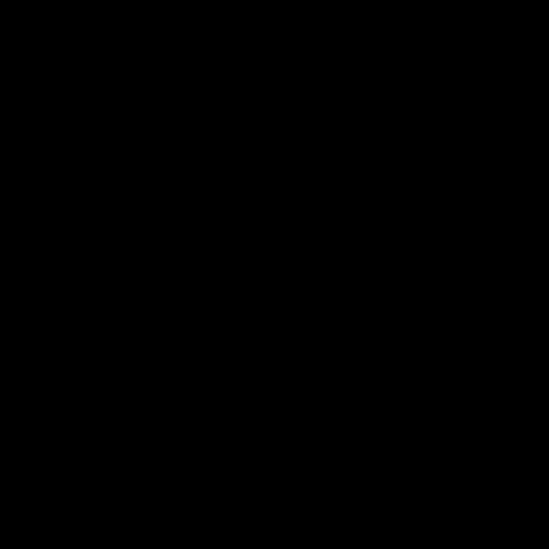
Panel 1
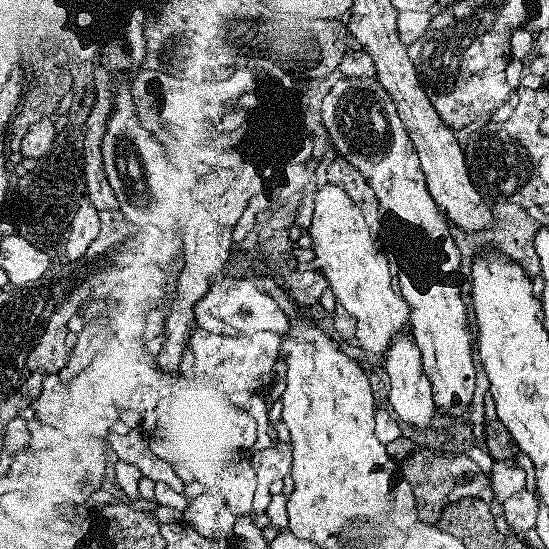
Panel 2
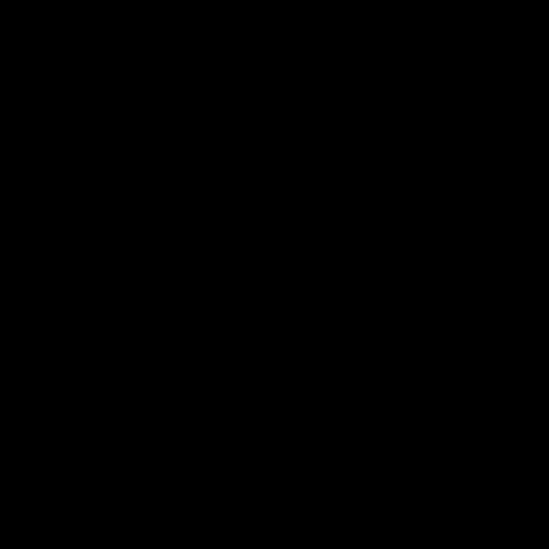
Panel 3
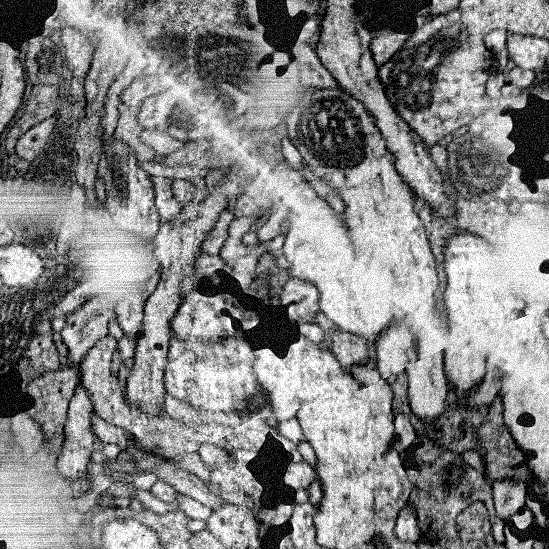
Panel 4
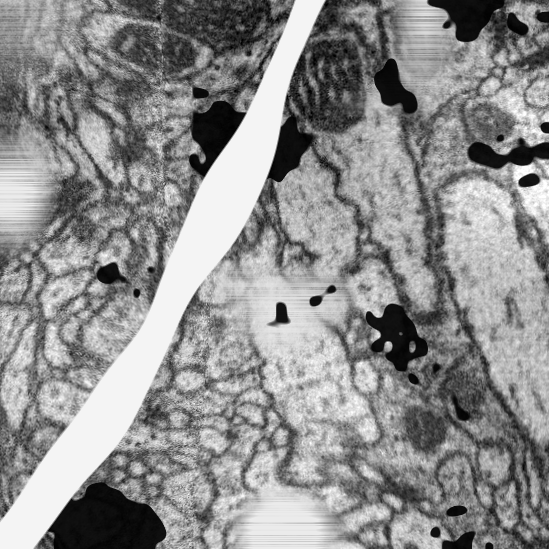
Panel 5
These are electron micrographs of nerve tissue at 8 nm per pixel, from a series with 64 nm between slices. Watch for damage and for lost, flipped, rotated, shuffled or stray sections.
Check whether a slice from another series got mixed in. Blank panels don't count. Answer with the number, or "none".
none

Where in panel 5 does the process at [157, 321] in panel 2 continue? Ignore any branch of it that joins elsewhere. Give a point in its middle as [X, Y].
[98, 289]

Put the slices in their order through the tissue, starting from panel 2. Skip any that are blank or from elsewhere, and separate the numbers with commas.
2, 4, 5

